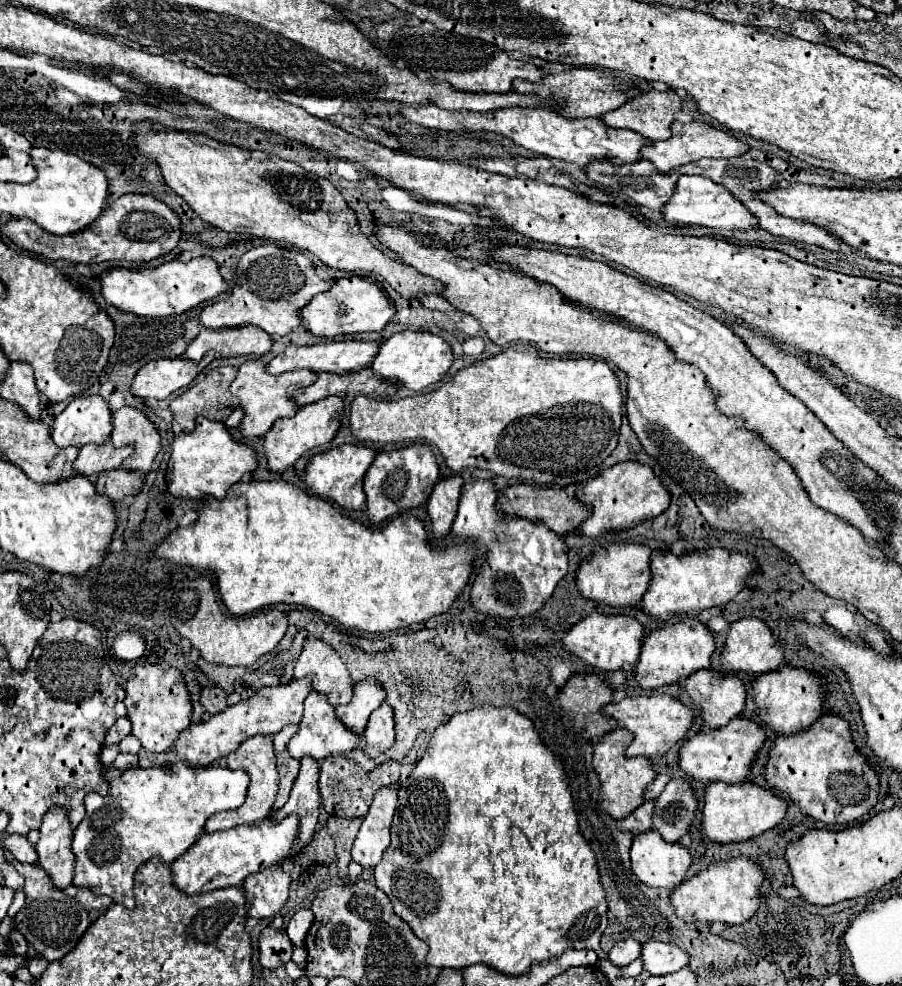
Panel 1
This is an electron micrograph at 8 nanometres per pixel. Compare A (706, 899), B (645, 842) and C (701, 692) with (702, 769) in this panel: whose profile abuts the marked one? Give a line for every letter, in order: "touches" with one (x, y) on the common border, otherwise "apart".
A: apart
B: apart
C: touches (725, 724)

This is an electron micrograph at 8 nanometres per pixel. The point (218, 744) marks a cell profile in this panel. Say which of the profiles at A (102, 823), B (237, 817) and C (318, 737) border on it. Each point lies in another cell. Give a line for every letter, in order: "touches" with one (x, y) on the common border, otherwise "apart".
A: touches (193, 766)
B: touches (249, 737)
C: touches (303, 707)

